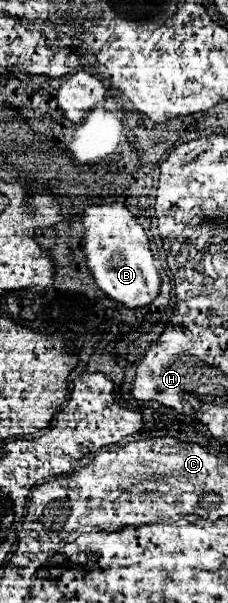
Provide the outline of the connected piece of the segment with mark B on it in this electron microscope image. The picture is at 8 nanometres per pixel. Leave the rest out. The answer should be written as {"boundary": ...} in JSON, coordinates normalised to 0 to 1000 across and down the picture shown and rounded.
{"boundary":[[[535,337],[395,340],[368,347],[360,370],[377,380],[368,416],[386,443],[430,476],[561,512],[649,509],[702,489],[702,456],[675,443],[658,400],[596,360]]]}

